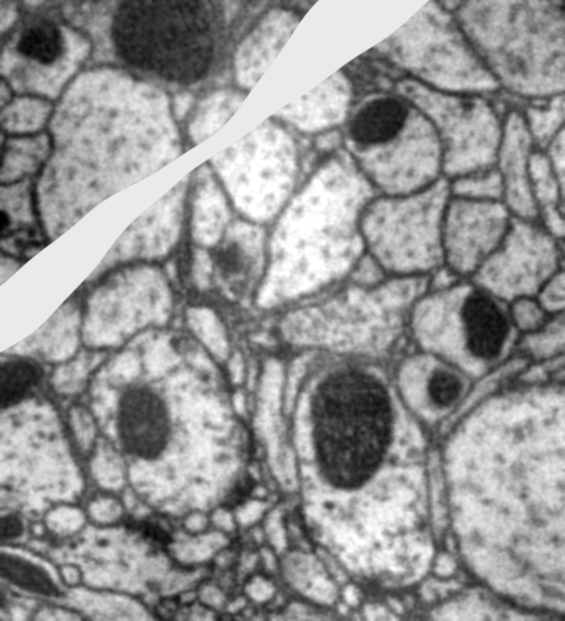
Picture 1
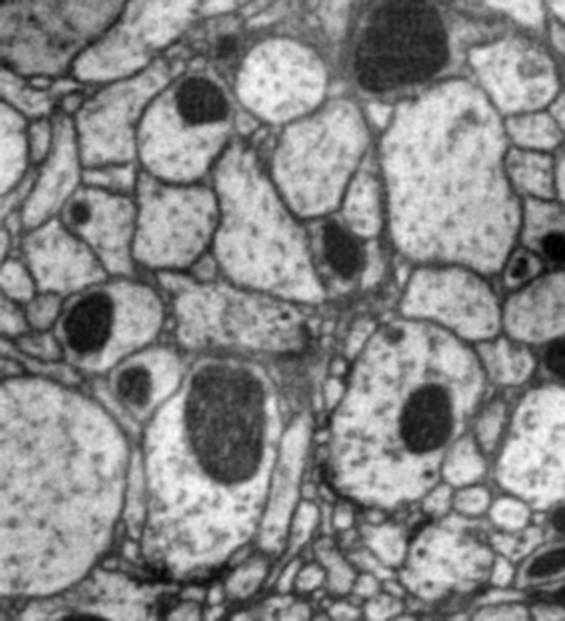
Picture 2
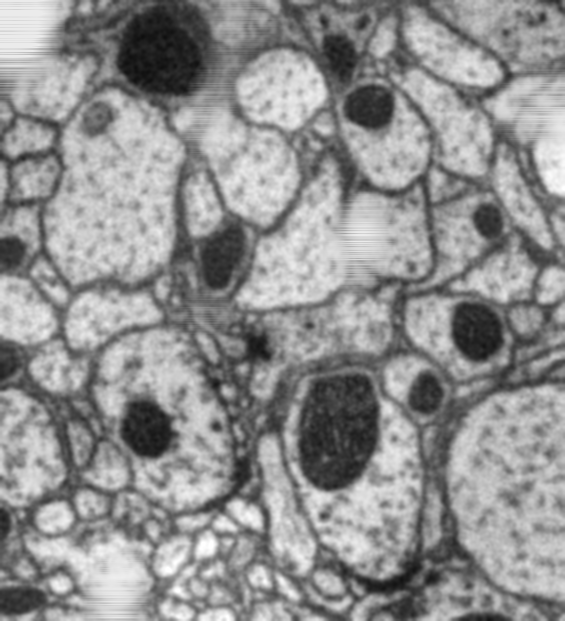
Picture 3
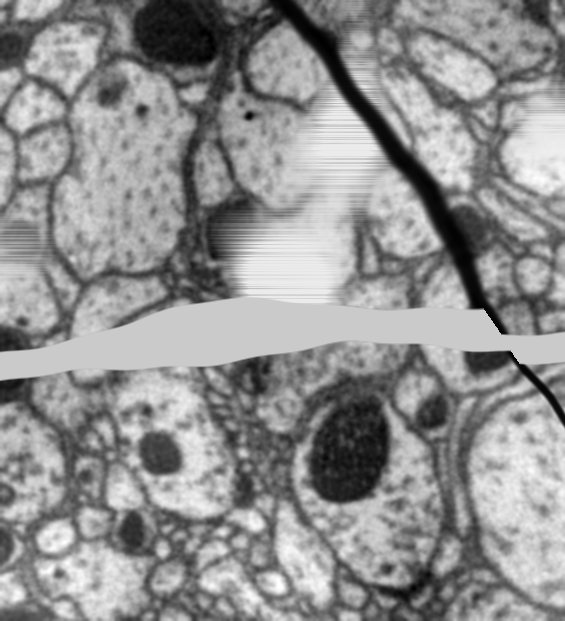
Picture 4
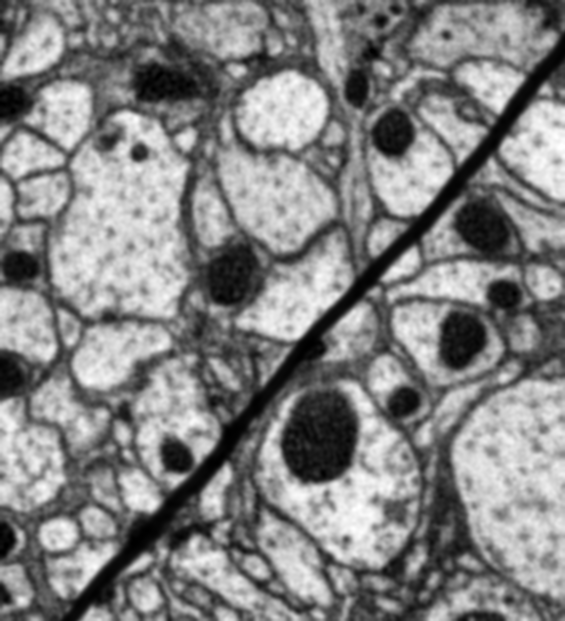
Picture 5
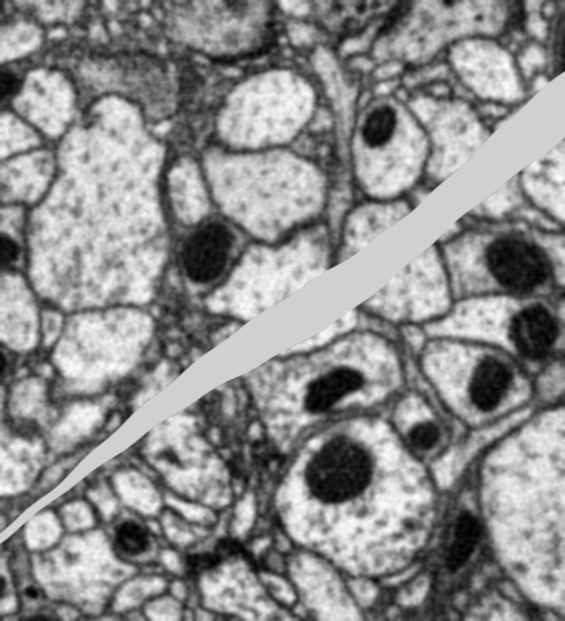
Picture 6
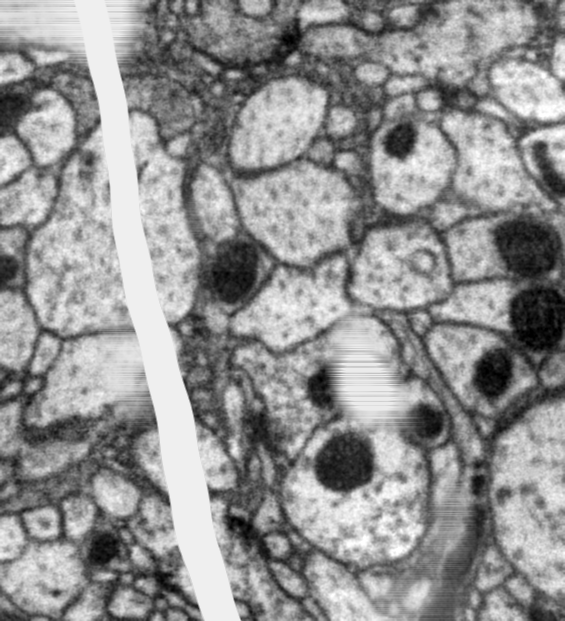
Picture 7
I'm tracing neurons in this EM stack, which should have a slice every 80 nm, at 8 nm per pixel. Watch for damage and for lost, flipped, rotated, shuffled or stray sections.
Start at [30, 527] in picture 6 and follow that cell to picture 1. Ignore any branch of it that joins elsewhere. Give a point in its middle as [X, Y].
[64, 521]

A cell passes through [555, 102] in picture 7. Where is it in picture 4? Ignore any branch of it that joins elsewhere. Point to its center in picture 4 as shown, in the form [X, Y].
[469, 78]

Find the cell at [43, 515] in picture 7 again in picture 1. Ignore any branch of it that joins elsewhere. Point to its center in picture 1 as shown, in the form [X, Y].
[104, 510]

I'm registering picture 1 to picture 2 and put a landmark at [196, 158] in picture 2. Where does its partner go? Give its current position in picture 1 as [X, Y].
[385, 178]

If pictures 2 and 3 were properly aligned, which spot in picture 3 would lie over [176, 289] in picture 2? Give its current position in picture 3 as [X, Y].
[388, 289]

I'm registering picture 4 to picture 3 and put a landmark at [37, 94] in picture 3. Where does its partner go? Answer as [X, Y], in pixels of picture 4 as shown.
[47, 50]

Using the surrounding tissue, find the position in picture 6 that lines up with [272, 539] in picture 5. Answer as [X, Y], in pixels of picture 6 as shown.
[292, 559]

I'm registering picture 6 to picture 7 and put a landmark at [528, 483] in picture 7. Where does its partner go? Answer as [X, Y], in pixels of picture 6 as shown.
[525, 499]

